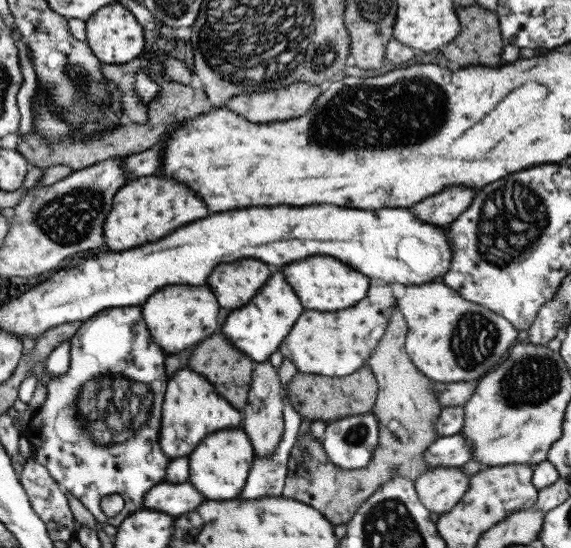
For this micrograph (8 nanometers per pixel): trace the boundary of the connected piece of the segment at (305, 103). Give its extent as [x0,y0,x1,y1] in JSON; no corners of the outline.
[229,83,319,123]

